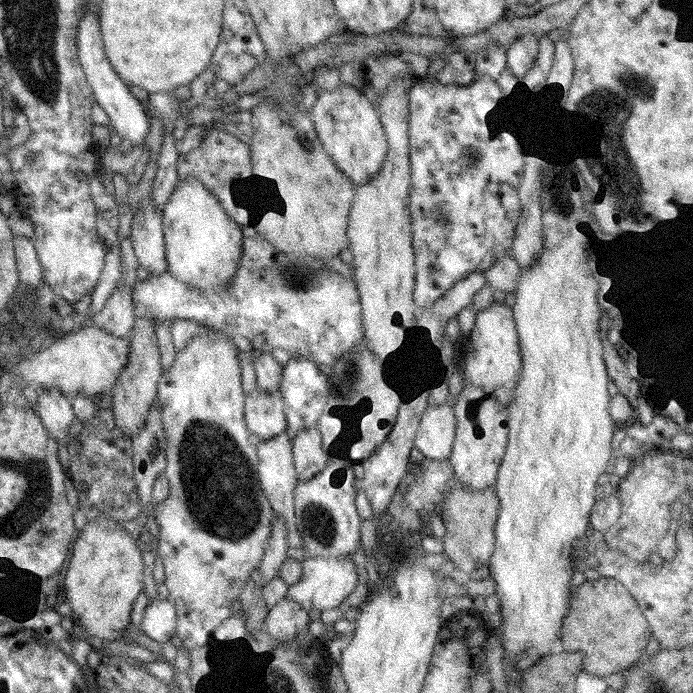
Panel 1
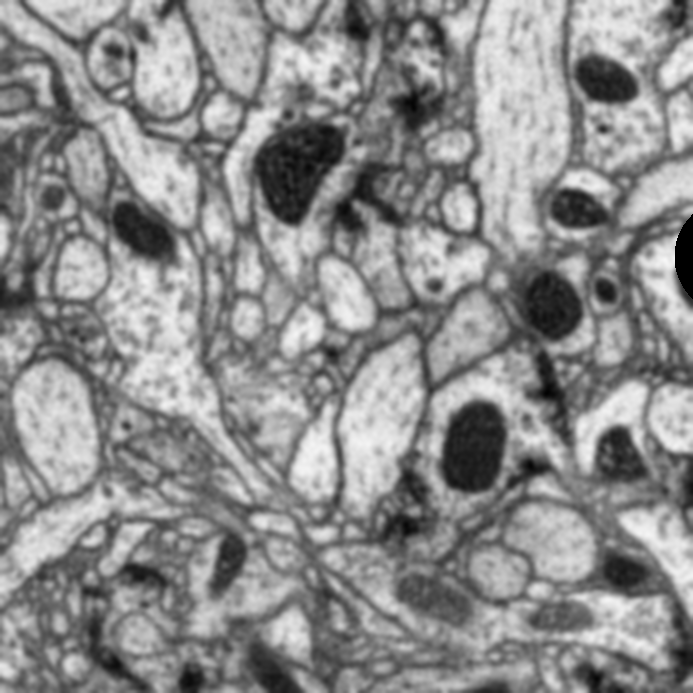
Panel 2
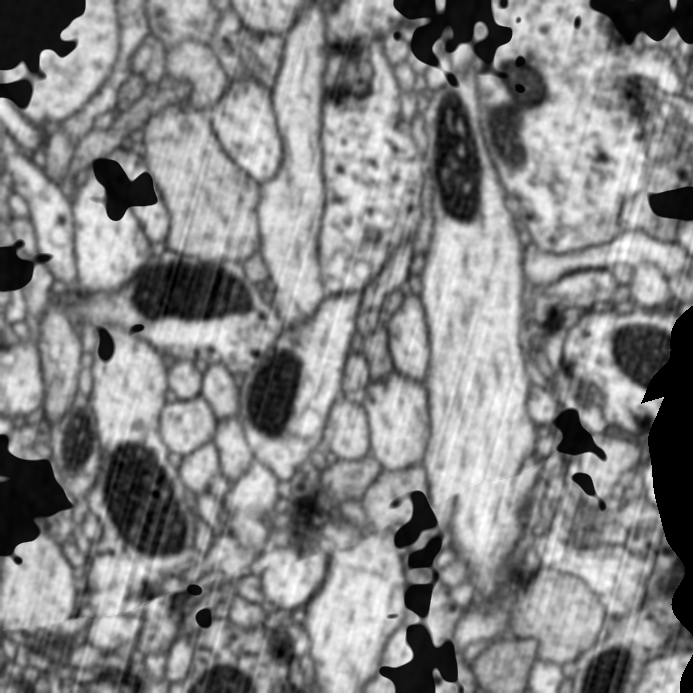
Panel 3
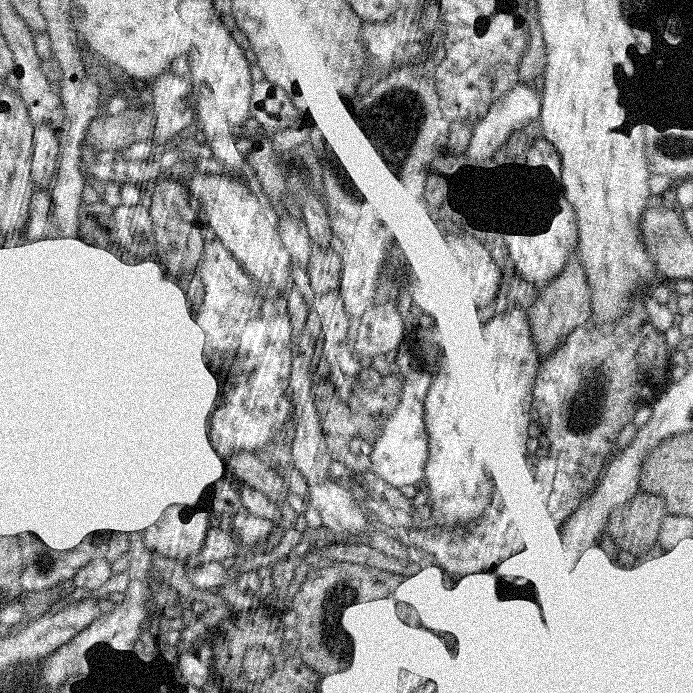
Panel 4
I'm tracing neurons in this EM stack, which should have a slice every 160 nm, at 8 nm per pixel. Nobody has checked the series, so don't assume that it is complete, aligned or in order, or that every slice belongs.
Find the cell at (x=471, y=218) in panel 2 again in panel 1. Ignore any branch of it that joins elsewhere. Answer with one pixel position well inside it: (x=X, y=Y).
(x=493, y=364)

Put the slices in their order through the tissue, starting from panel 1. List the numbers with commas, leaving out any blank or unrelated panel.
1, 3, 4, 2

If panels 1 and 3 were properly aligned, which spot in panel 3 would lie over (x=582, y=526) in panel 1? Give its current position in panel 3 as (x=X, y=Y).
(x=532, y=519)

